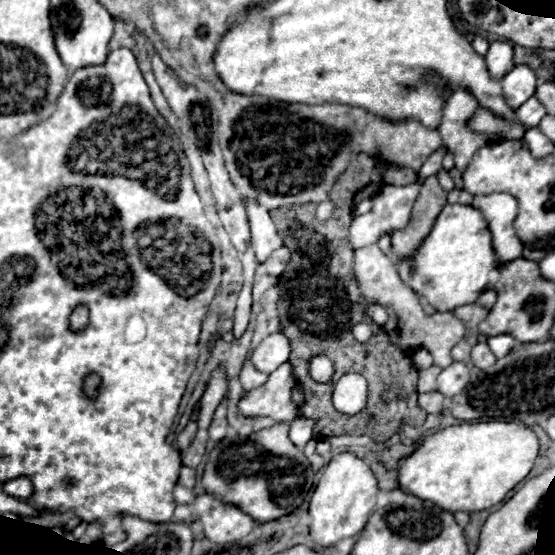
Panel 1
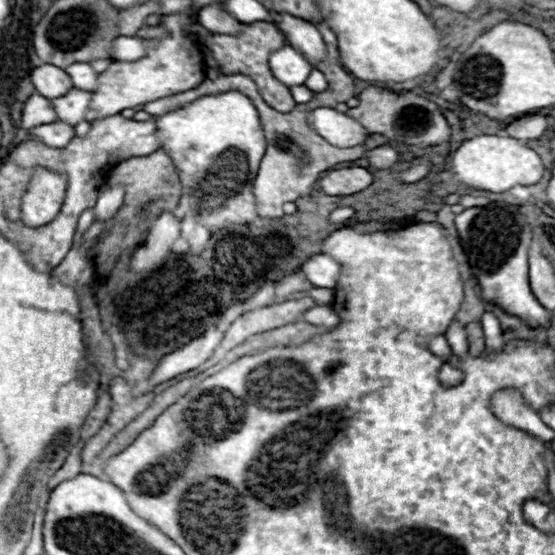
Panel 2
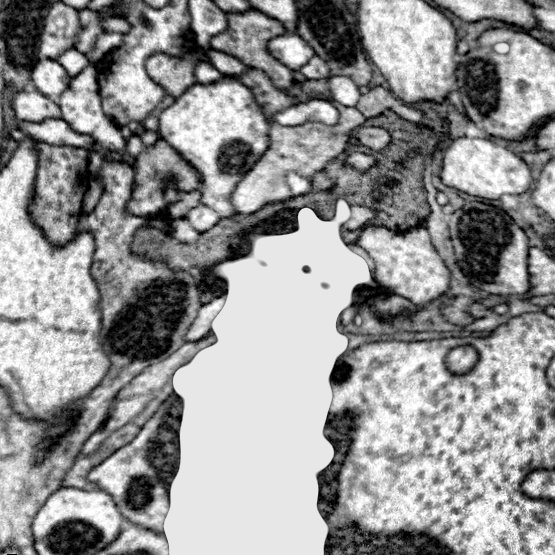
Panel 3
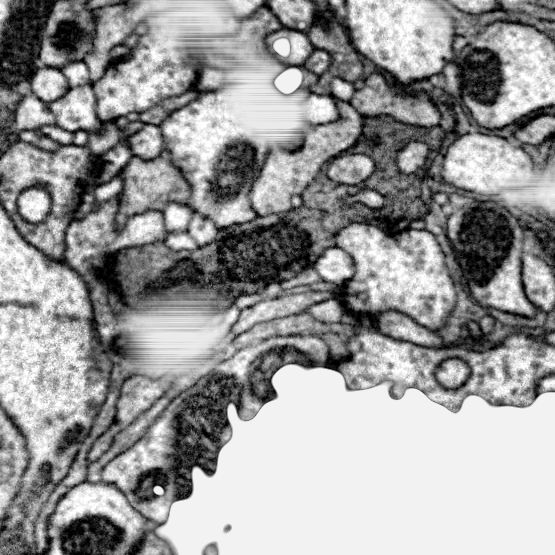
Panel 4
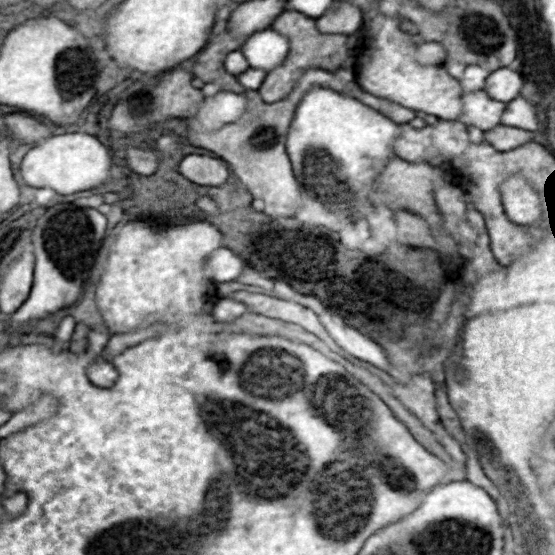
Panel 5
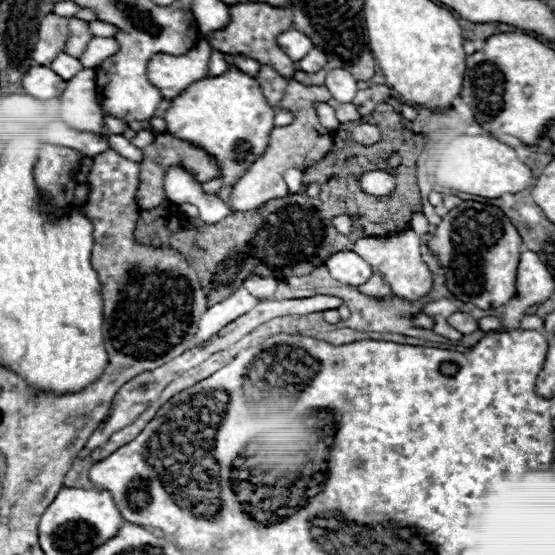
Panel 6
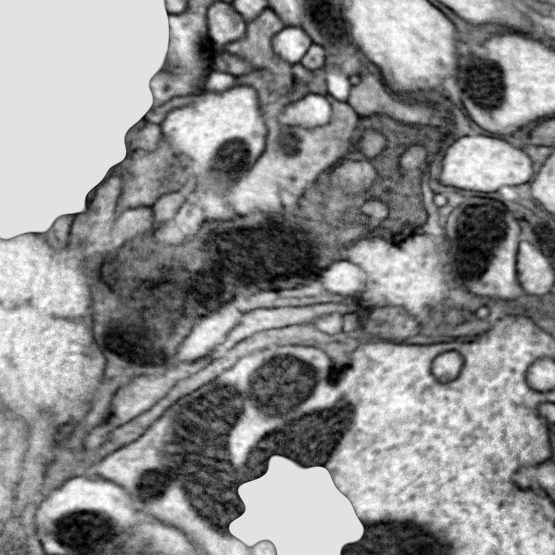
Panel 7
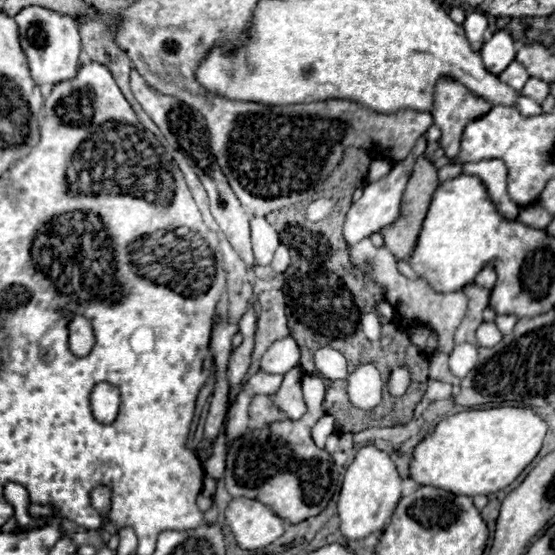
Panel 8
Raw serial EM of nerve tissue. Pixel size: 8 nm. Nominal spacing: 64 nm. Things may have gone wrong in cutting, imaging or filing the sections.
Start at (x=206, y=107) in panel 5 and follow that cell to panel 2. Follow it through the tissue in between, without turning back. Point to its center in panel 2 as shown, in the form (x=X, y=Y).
(x=335, y=126)

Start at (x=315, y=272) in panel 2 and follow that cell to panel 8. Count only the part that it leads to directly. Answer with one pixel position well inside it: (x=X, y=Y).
(x=284, y=355)

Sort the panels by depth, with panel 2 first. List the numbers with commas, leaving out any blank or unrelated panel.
2, 5, 4, 7, 3, 6, 1, 8

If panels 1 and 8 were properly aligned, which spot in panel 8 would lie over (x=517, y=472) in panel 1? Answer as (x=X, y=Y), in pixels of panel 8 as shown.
(x=532, y=449)

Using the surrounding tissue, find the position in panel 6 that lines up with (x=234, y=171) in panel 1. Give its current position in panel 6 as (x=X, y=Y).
(x=182, y=342)

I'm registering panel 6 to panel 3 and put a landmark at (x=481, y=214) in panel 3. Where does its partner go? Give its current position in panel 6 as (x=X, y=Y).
(x=478, y=213)

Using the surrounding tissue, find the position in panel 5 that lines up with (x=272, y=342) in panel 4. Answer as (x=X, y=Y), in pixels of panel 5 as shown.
(x=282, y=342)

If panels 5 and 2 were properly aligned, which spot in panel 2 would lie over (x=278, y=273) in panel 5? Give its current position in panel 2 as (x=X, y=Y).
(x=270, y=277)

